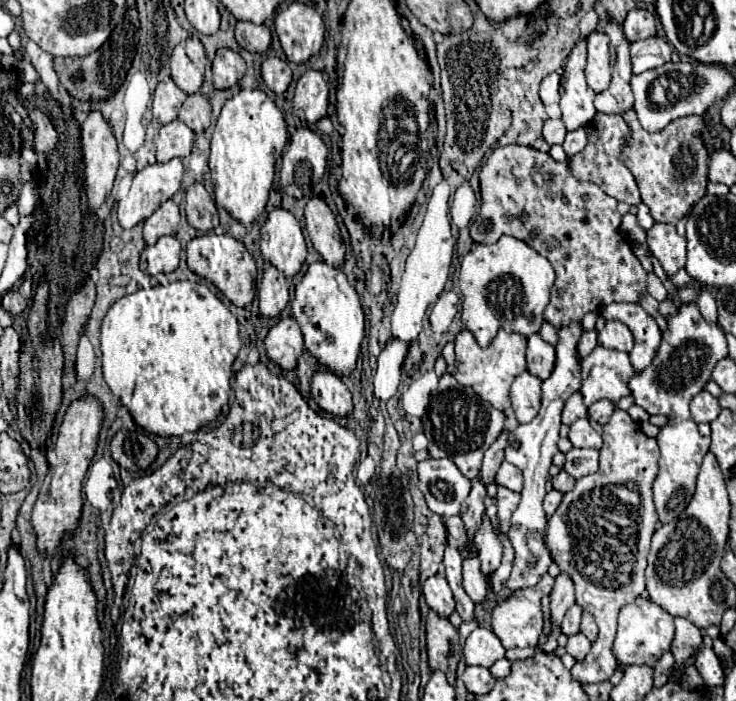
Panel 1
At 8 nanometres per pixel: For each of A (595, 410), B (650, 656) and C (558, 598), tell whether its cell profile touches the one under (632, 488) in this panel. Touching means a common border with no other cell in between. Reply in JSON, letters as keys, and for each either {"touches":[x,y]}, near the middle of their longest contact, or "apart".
{"A":{"touches":[609,418]},"B":{"touches":[617,624]},"C":{"touches":[572,582]}}

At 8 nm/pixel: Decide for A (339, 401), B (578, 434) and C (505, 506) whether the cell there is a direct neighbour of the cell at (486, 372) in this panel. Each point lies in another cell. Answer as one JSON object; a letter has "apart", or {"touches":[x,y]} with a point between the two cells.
{"A":"apart","B":"apart","C":"apart"}

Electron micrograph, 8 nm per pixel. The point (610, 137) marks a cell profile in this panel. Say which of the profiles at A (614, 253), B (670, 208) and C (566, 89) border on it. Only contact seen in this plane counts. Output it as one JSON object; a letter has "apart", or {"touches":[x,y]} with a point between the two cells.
{"A":{"touches":[591,181]},"B":{"touches":[623,162]},"C":{"touches":[589,120]}}

